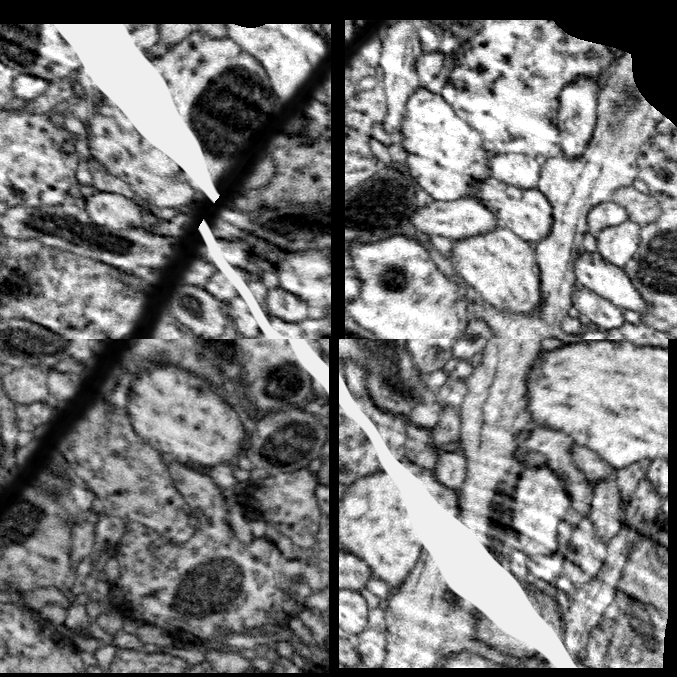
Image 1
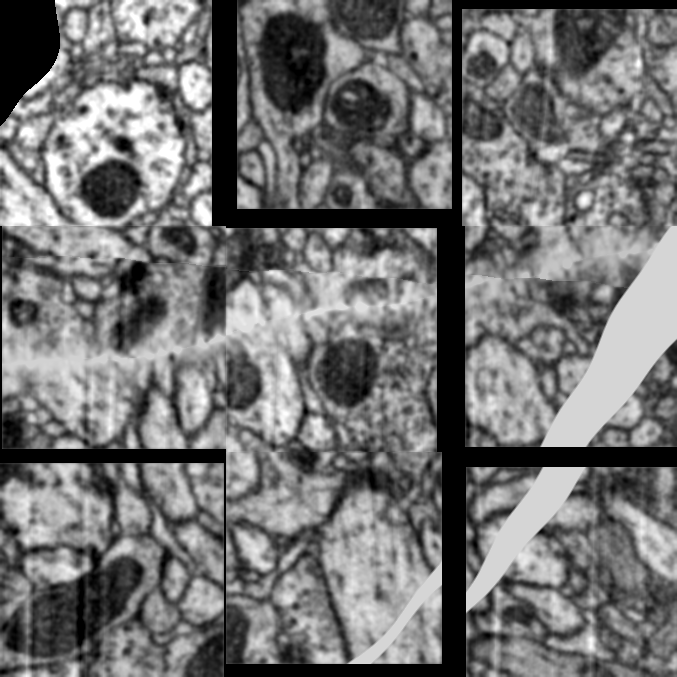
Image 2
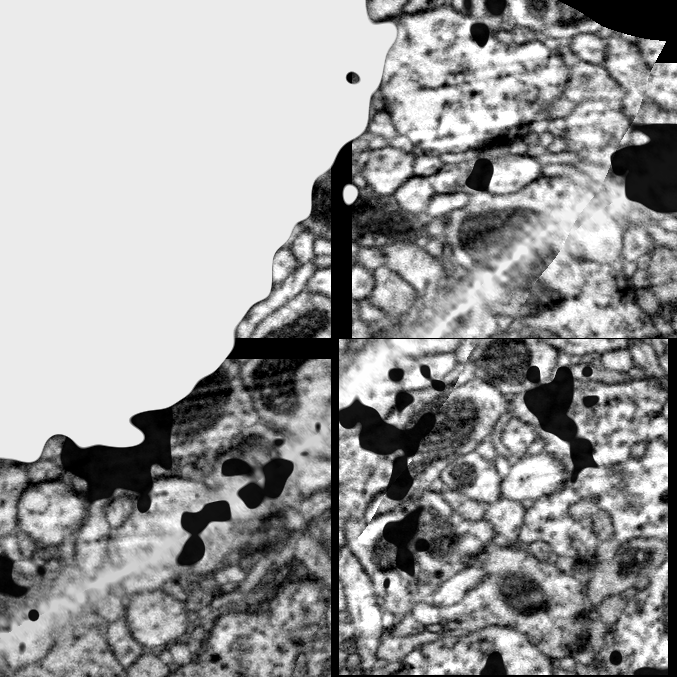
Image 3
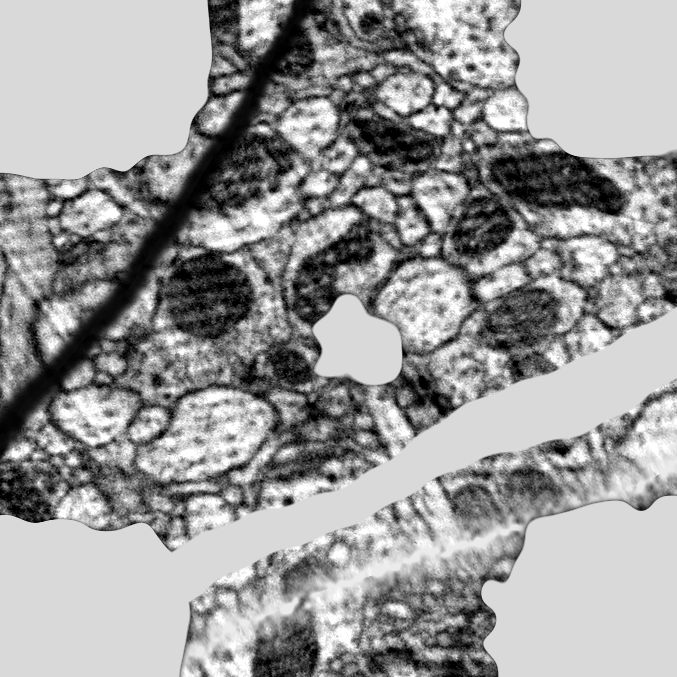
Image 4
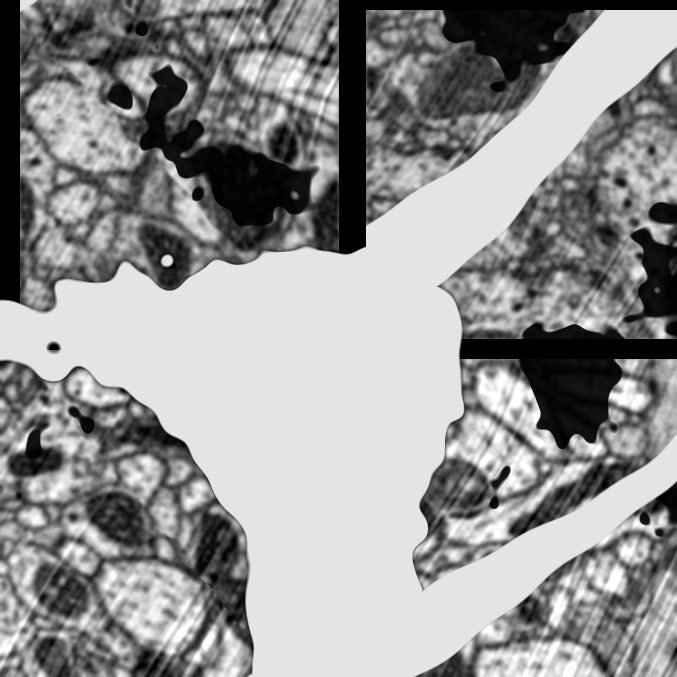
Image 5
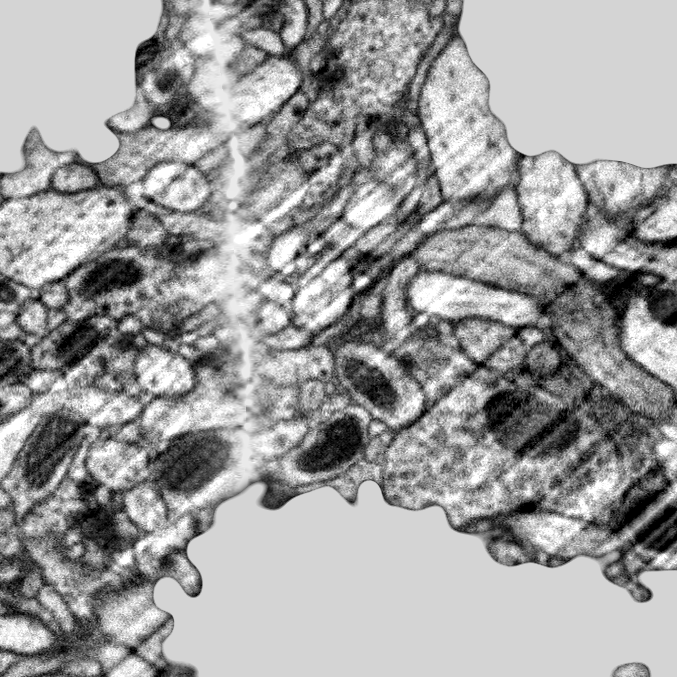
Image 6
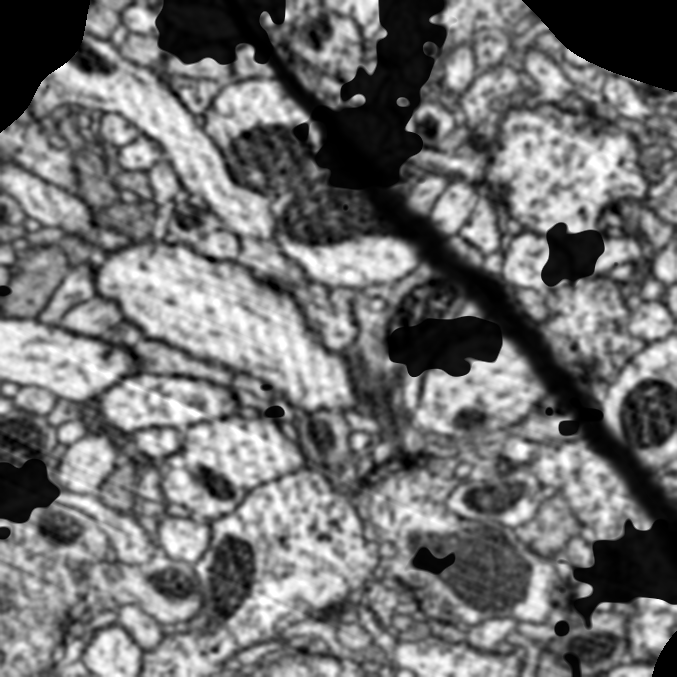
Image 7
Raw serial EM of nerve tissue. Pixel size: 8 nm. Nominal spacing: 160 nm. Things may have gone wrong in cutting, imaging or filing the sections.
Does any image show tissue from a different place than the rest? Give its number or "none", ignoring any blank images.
6

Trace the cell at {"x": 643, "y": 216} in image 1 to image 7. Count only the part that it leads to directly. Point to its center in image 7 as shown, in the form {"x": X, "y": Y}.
{"x": 145, "y": 51}

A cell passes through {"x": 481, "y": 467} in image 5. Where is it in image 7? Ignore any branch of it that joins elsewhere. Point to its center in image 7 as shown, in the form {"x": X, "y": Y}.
{"x": 264, "y": 126}

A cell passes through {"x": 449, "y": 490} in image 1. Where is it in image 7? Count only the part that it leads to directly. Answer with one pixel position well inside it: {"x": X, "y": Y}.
{"x": 213, "y": 470}

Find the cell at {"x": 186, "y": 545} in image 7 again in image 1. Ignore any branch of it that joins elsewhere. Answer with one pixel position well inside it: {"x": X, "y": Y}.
{"x": 350, "y": 612}

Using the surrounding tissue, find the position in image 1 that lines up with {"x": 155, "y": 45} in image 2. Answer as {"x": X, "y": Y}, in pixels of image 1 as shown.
{"x": 55, "y": 170}

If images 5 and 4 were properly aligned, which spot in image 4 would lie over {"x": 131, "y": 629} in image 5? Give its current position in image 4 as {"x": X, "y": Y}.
{"x": 457, "y": 336}

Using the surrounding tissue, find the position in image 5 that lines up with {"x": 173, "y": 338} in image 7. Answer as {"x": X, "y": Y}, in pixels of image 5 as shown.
{"x": 145, "y": 12}

